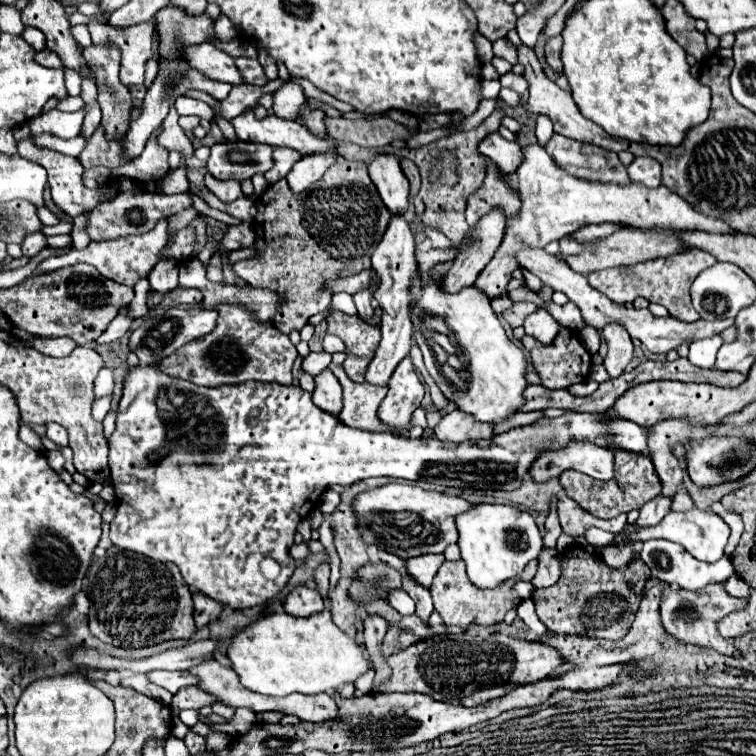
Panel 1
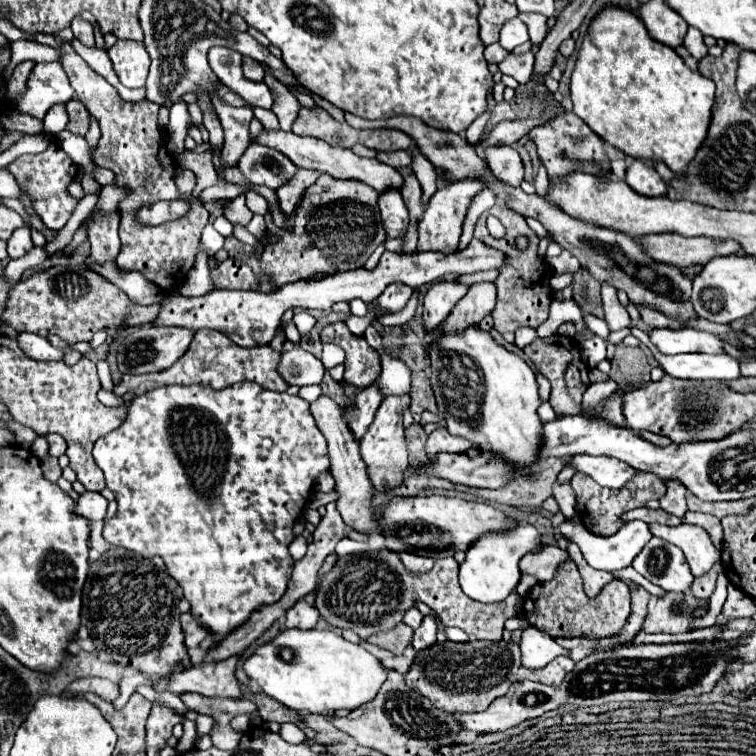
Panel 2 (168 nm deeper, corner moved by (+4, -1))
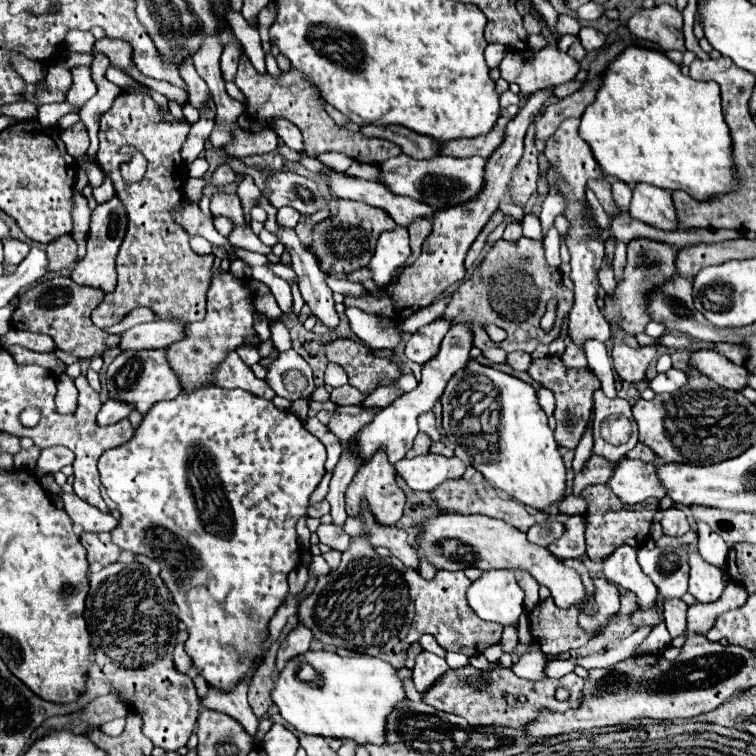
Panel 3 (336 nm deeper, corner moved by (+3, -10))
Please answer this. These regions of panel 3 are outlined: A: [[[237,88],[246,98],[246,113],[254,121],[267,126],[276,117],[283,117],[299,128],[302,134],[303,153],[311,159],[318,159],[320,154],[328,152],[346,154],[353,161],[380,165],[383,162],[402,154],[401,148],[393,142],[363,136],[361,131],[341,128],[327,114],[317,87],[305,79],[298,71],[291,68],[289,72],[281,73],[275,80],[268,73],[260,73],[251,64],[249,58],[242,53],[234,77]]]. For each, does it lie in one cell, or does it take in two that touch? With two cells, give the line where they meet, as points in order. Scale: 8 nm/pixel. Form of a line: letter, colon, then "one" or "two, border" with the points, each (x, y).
A: one

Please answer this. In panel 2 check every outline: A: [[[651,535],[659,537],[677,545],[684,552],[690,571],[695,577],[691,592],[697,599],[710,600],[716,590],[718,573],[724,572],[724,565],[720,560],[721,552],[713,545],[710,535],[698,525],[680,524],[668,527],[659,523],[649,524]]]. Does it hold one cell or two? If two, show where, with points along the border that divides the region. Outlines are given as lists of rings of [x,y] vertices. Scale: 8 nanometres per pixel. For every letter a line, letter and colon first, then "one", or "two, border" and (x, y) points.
A: two, border (720, 561), (718, 560), (705, 574), (695, 578)

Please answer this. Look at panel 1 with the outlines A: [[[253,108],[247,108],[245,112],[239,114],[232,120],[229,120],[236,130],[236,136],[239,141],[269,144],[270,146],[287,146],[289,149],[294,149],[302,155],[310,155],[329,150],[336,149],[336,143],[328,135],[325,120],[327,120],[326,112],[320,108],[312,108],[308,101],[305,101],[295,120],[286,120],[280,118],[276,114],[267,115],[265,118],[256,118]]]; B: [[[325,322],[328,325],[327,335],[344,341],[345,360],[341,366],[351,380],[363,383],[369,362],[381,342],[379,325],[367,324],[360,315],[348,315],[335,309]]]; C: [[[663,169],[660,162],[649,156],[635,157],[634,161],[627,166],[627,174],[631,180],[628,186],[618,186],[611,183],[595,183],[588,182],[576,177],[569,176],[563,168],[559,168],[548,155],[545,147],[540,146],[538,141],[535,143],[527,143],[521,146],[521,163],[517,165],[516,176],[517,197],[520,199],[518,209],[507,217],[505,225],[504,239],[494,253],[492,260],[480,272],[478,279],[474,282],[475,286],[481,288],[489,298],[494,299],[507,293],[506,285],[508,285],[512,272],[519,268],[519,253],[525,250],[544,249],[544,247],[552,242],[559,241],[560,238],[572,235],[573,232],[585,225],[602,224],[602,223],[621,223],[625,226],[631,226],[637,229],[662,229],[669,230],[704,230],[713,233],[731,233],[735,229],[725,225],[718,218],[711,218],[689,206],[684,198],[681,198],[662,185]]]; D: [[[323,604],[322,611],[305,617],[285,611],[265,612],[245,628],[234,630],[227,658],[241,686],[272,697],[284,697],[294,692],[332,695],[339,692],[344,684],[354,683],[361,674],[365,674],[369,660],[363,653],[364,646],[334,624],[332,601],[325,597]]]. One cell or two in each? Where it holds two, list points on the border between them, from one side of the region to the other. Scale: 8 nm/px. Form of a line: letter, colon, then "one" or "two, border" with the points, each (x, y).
A: two, border (294, 121), (298, 121), (320, 138), (329, 138)
B: one
C: two, border (631, 183), (640, 183), (647, 187), (655, 187), (661, 184)
D: one

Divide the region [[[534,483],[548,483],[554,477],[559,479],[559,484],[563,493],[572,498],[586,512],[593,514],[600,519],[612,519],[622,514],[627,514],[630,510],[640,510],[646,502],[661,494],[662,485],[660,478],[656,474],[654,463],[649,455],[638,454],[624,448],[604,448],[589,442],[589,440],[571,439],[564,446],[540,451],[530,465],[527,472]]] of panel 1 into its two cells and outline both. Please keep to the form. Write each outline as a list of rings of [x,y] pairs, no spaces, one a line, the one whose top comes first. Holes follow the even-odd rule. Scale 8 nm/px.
[[[571,439],[564,446],[540,451],[527,474],[534,483],[542,484],[570,470],[608,481],[614,476],[613,453],[589,440]]]
[[[611,447],[614,461],[614,476],[608,481],[596,480],[577,471],[564,471],[559,484],[563,493],[572,498],[586,512],[600,519],[612,519],[630,510],[640,510],[646,502],[661,494],[662,485],[649,455],[638,454],[624,448]]]

